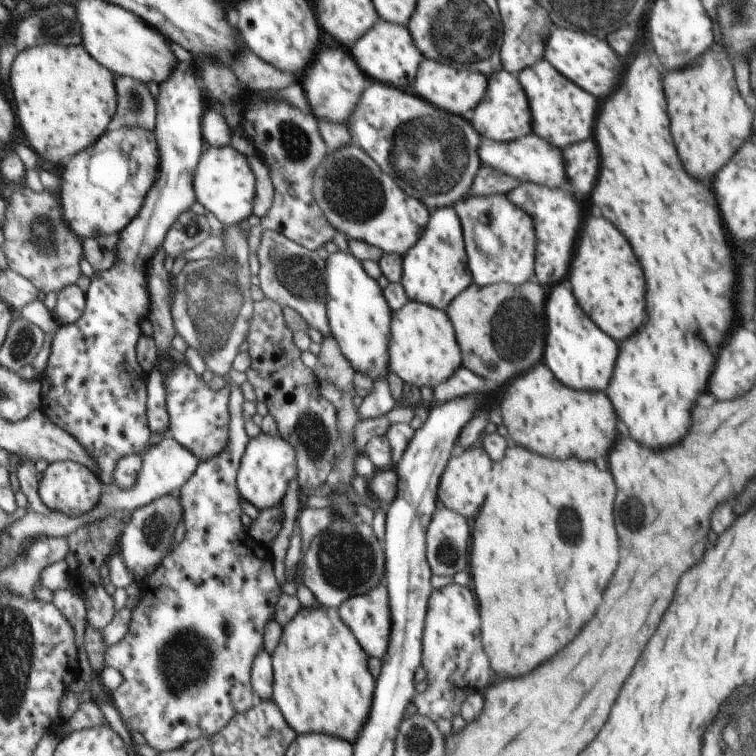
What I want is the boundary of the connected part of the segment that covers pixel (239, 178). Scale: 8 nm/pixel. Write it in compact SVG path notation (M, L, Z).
M230 145L210 147L200 158L195 171L194 190L197 202L214 214L223 226L242 224L252 211L254 200L254 174L244 158L244 154L236 152Z

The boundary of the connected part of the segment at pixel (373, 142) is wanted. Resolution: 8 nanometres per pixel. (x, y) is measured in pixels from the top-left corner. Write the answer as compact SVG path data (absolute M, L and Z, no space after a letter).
M369 81L346 126L351 142L364 150L364 153L368 154L407 196L420 200L429 213L464 200L481 167L477 147L482 137L472 129L469 122L460 116L452 116L435 108L408 89L396 89L386 83Z

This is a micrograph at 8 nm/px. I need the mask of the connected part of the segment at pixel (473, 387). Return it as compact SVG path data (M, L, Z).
M460 366L445 382L432 388L434 391L433 403L446 403L453 399L458 399L462 395L471 393L484 394L490 390L485 390L484 379L473 371Z

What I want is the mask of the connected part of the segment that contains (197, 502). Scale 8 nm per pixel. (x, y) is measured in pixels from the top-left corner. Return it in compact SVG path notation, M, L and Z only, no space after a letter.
M232 384L230 395L230 440L227 442L227 448L215 457L206 461L200 461L196 471L190 479L184 484L181 493L178 495L179 504L183 507L184 526L186 527L186 536L165 557L162 564L158 567L152 576L148 576L143 584L141 600L136 607L131 610L131 622L129 623L128 633L117 644L107 648L104 659L105 666L116 669L122 675L122 684L116 690L110 691L112 706L117 709L121 720L128 730L142 734L147 744L152 749L159 752L177 750L188 743L192 743L200 738L210 738L217 734L224 726L231 722L237 713L243 713L251 709L257 703L257 697L254 694L254 688L251 686L251 665L255 661L257 653L264 651L263 633L268 620L271 620L275 614L275 606L281 595L281 585L277 584L276 576L273 570L273 558L270 554L269 546L254 542L246 528L240 522L240 498L236 490L236 470L239 470L240 462L243 459L243 453L250 441L245 432L244 420L242 417L242 407L245 402L241 388Z

